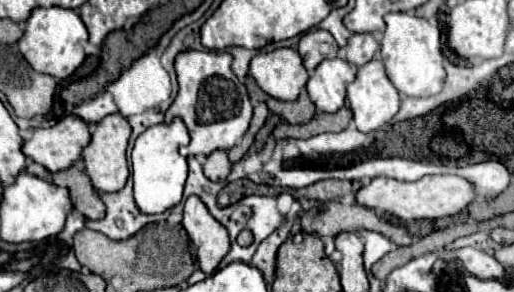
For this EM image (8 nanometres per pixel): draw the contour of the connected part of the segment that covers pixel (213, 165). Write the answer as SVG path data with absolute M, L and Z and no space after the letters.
M213 151L203 165L203 173L211 181L225 181L229 171L231 171L231 163L225 151Z

